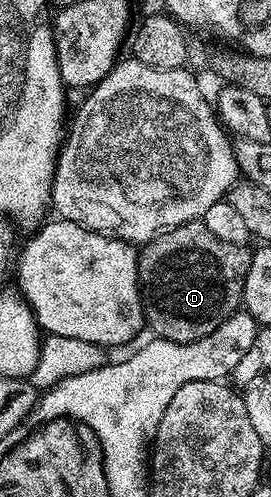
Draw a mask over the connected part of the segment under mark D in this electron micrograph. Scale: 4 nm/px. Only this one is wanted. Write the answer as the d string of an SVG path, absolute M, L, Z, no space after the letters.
M191 220L188 224L172 228L143 245L138 252L140 302L144 306L147 327L152 327L151 335L179 344L194 344L209 336L223 320L241 307L244 279L251 257L252 252L245 245L222 242L222 238L210 234L200 220Z

